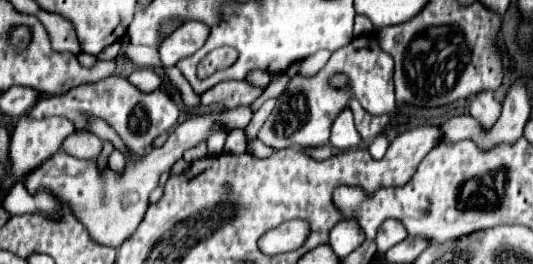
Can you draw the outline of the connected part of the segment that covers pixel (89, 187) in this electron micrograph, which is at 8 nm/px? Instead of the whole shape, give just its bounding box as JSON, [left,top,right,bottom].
[23,107,251,247]

